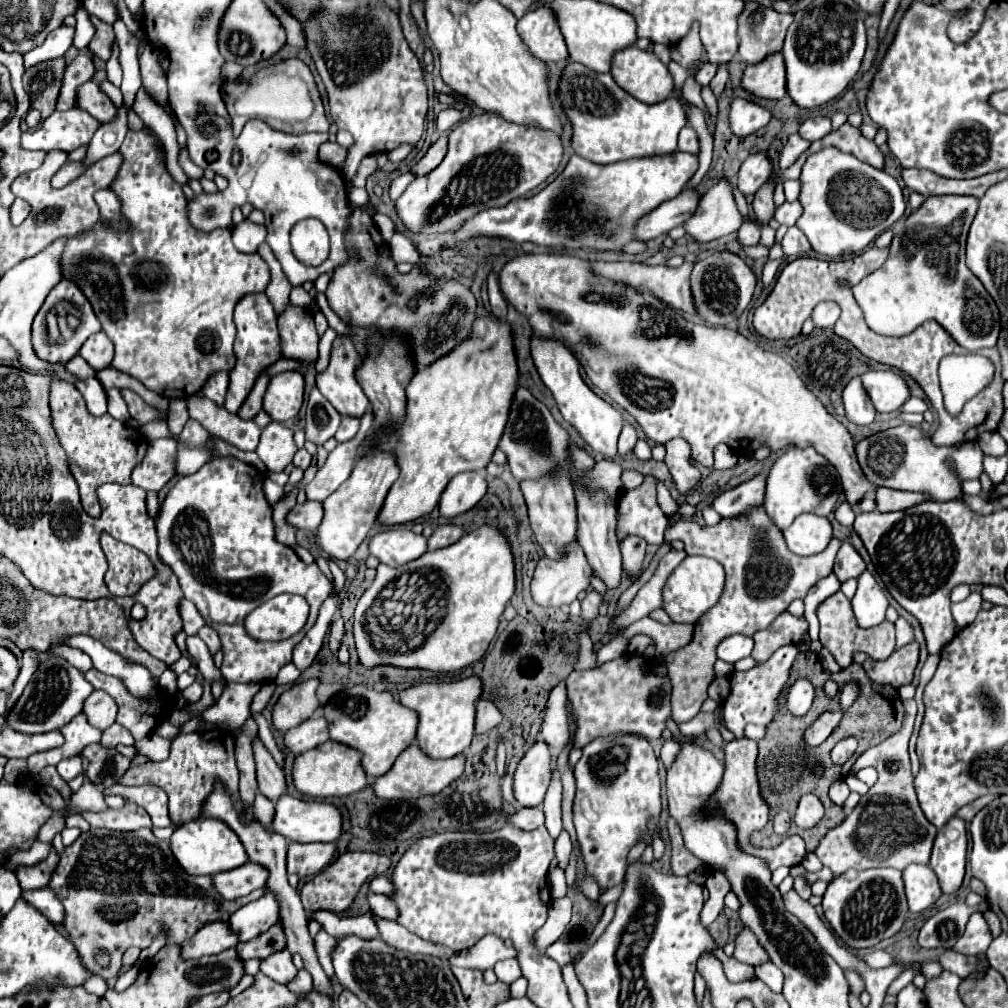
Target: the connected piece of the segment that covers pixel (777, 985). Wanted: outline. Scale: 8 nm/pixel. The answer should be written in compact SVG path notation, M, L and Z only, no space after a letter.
M766 963L766 965L756 967L756 975L758 975L772 991L782 991L784 975L782 975L782 971L780 971L774 963Z

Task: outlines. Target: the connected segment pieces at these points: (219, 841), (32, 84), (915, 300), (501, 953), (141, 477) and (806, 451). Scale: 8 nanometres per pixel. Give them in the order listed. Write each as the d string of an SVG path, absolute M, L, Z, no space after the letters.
M210 817L200 819L200 823L188 823L188 827L176 829L170 837L170 851L188 875L216 875L236 869L248 861L248 855L244 855L244 847L236 833L232 833L228 825Z
M60 57L60 59L44 61L36 67L30 67L24 73L24 89L30 91L32 107L42 113L42 119L46 119L56 109L56 99L62 87L64 69L66 69L66 63Z
M940 195L940 197L928 197L920 209L908 215L908 219L904 221L902 233L894 235L892 239L890 255L886 263L876 273L870 273L866 279L862 279L854 287L854 299L864 311L866 323L874 333L902 337L912 333L924 321L934 319L964 349L982 349L982 347L996 345L998 333L1000 333L998 307L994 299L988 295L988 291L984 289L984 285L966 267L966 261L964 261L966 235L976 215L976 209L978 209L978 201L972 197Z
M484 935L468 951L454 953L450 957L450 963L458 965L458 967L472 967L472 969L486 971L486 969L492 969L496 961L510 959L510 957L516 957L516 949L514 947L506 947L504 941L498 939L496 935Z
M174 439L152 441L144 461L132 471L132 483L146 491L160 491L176 475L176 451Z
M788 447L784 455L776 459L768 473L766 481L766 497L764 497L764 509L776 525L784 531L800 513L816 513L816 515L830 515L838 503L838 497L842 493L840 477L836 475L836 469L820 455L814 447Z

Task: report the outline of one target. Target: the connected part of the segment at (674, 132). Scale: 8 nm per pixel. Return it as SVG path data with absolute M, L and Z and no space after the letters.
M570 63L566 67L566 73L560 83L560 99L562 99L562 105L568 113L568 119L572 121L572 127L574 127L572 147L574 147L576 155L580 155L592 163L600 163L600 165L608 165L608 163L616 163L616 161L624 161L624 159L634 159L634 157L672 155L676 151L678 133L688 123L686 111L676 97L668 97L668 99L658 101L654 105L642 103L636 97L632 97L630 93L626 93L622 87L618 87L610 73L596 73L580 63Z

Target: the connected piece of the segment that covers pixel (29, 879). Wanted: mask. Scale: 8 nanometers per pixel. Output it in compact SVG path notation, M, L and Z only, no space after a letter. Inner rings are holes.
M52 849L50 857L44 863L34 865L34 867L20 867L16 871L16 875L18 875L22 891L32 891L32 889L48 887L50 885L50 877L56 871L56 867L58 867L58 855L56 855L54 849Z

